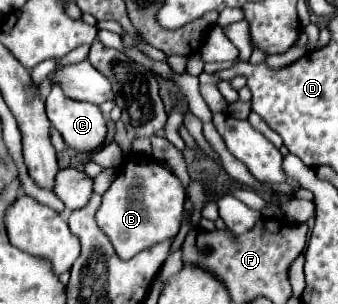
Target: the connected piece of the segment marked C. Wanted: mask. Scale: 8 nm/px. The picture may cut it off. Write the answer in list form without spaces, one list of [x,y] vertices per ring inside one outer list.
[[[52,87],[46,99],[46,115],[60,131],[66,145],[80,153],[94,153],[106,141],[106,121],[98,105],[72,101],[64,97],[62,89]]]

